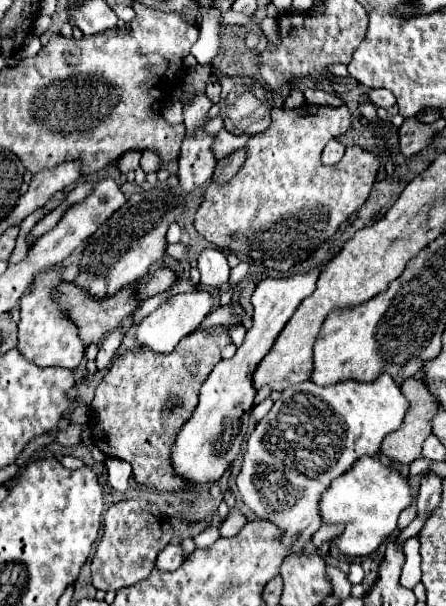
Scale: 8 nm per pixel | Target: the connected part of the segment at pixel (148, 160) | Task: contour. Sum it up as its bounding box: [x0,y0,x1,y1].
[141,151,161,173]

